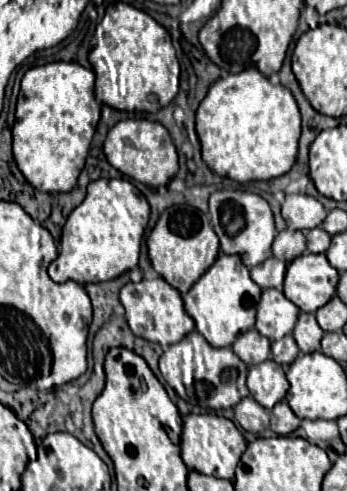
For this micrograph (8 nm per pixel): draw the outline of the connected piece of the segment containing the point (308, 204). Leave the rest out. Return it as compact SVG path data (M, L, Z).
M290 194L282 204L282 218L288 224L288 230L310 230L324 222L324 206L306 194Z

